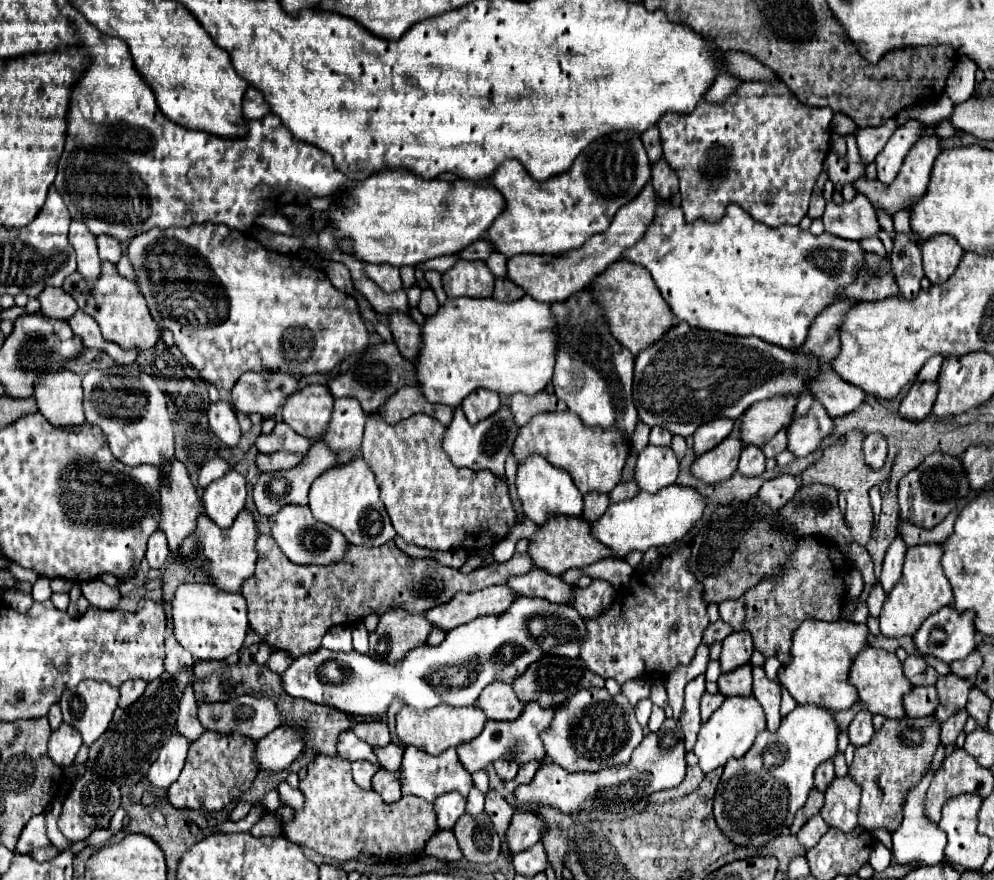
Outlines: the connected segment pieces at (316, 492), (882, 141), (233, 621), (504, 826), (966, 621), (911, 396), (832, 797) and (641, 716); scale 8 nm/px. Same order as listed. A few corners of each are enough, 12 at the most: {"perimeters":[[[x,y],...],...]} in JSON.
{"perimeters":[[[356,456],[310,488],[316,520],[350,544],[396,536],[376,478]],[[896,120],[856,132],[858,152],[866,164],[886,146]],[[214,584],[174,592],[176,640],[196,660],[240,654],[242,594]],[[496,790],[486,794],[486,814],[500,836],[500,852],[510,862],[506,834],[512,806]],[[972,612],[928,616],[918,648],[944,662],[976,650]],[[936,382],[914,384],[898,412],[912,422],[930,414]],[[852,776],[826,790],[820,816],[830,828],[856,828],[860,786]],[[640,700],[636,704],[636,718],[642,726],[648,724],[652,700]]]}

